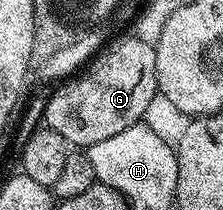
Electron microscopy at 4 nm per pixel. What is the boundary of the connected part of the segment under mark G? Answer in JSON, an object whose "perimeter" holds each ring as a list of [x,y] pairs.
{"perimeter":[[[122,34],[117,38],[109,41],[106,47],[86,65],[81,74],[75,75],[73,78],[67,79],[65,82],[57,85],[58,89],[50,96],[50,101],[46,104],[46,120],[45,127],[56,130],[56,134],[60,134],[60,138],[64,138],[66,143],[78,150],[89,150],[96,142],[104,142],[104,138],[112,138],[112,134],[120,134],[120,130],[128,130],[128,126],[139,123],[143,119],[142,116],[150,108],[150,103],[153,102],[154,96],[159,95],[158,79],[156,78],[156,50],[154,44],[144,42],[140,37],[133,34]]]}

